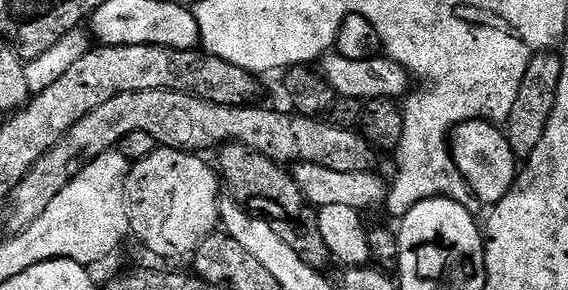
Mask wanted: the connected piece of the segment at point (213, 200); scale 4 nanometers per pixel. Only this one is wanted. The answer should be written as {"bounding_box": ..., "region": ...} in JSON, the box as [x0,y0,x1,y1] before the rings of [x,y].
{"bounding_box":[126,146,220,259],"region":[[[159,146],[148,157],[144,157],[140,162],[133,164],[129,168],[129,175],[126,178],[126,205],[130,214],[130,230],[133,238],[136,237],[148,250],[154,255],[163,255],[166,259],[174,259],[177,255],[189,256],[200,245],[200,241],[204,241],[206,235],[215,234],[216,228],[219,226],[219,202],[218,187],[220,191],[220,176],[213,166],[210,167],[205,163],[203,156],[198,153],[189,151],[177,151],[171,147]]]}

